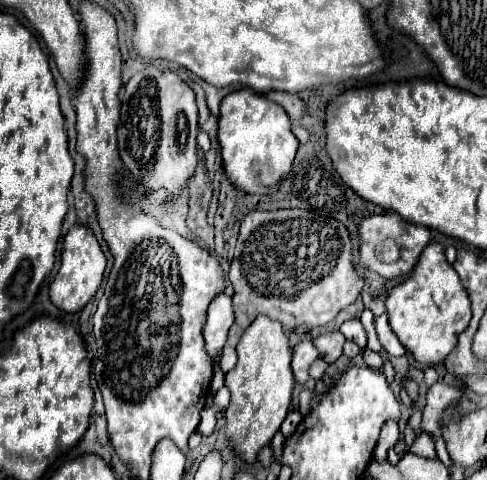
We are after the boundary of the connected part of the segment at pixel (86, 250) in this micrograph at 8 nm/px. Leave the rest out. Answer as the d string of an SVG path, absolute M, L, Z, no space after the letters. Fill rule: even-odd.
M75 225L69 229L69 233L65 235L63 241L63 251L61 251L61 267L49 287L49 295L51 301L57 309L65 311L65 313L77 313L81 311L89 299L97 293L101 281L103 281L103 273L107 267L107 259L101 251L99 241L95 239L93 231L85 225Z

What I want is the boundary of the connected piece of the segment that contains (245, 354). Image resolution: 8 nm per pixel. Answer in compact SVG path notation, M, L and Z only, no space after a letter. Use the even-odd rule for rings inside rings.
M259 315L245 329L237 353L237 365L225 375L225 385L231 393L231 401L225 409L225 437L237 457L245 463L255 463L259 449L273 439L291 409L295 379L291 373L291 345L287 331L277 321Z

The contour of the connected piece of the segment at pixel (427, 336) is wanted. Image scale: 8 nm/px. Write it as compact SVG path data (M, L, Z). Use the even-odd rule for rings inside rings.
M431 243L421 253L413 273L399 281L385 299L389 325L403 347L421 365L439 365L457 345L459 333L471 321L471 303L459 275L447 263L443 245Z

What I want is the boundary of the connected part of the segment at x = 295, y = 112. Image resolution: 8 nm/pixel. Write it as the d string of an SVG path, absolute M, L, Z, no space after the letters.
M263 93L263 95L265 95L267 99L279 103L279 105L287 111L287 115L291 117L291 121L297 121L297 119L303 117L305 103L303 103L297 95L293 95L293 93Z

